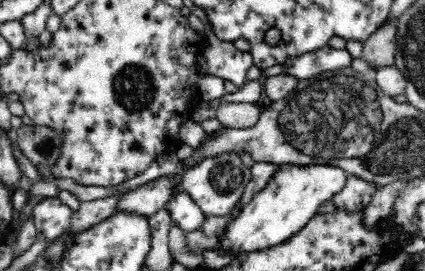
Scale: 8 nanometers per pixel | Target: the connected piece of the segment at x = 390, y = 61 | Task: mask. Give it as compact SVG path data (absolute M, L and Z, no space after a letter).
M397 20L385 21L376 33L363 42L363 60L374 70L394 65L397 35Z

